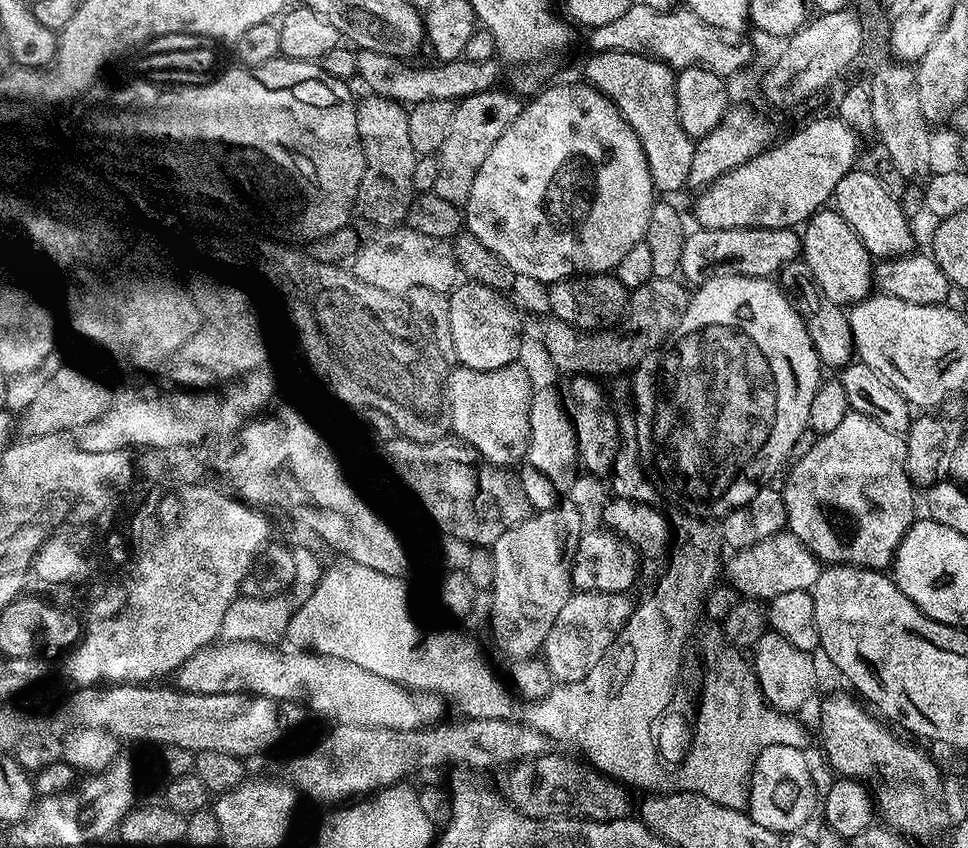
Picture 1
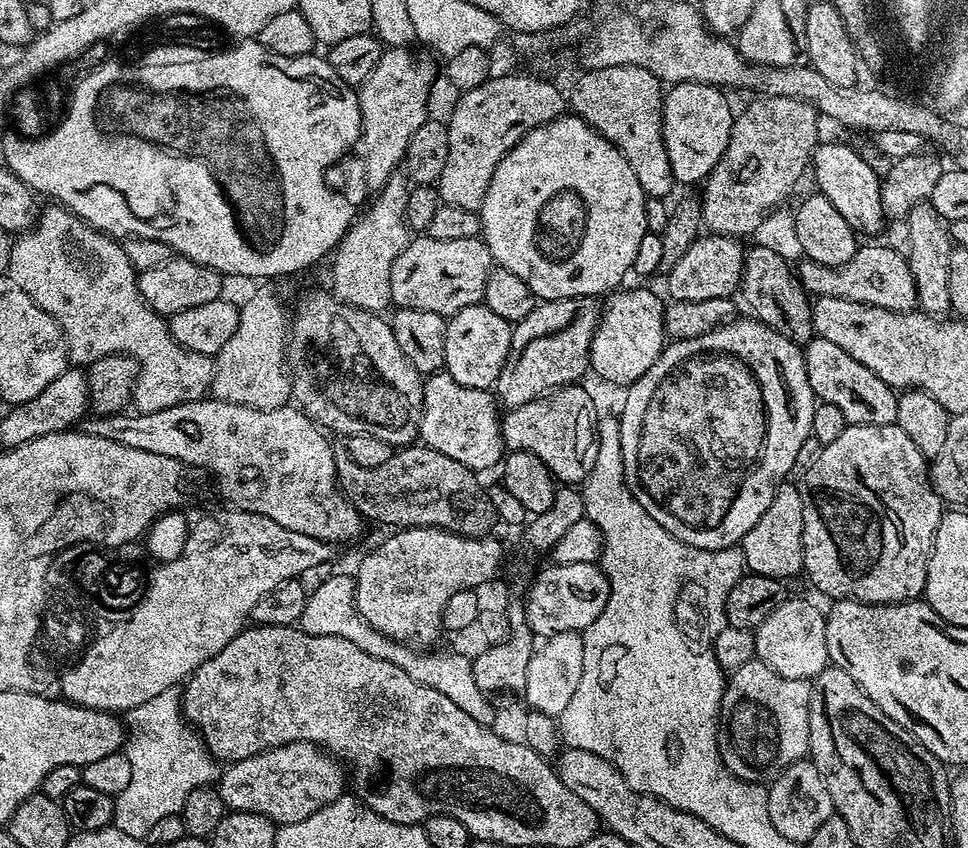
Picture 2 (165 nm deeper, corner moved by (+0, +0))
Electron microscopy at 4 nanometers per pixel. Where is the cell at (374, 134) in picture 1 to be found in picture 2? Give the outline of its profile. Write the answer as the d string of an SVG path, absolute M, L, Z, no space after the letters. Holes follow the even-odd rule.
M407 175L391 176L375 193L376 197L371 197L370 203L360 213L365 212L361 216L359 213L358 219L336 245L331 257L330 291L344 304L361 308L363 312L374 313L379 313L384 310L380 308L392 304L390 270L410 239L410 229L406 222L409 191L410 181Z

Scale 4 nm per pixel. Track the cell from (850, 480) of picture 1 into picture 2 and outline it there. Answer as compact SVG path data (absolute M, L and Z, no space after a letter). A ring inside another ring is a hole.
M848 424L834 442L823 445L821 452L808 468L803 469L804 484L799 485L802 494L802 546L804 547L804 572L812 579L812 584L824 596L837 600L860 600L864 604L905 604L907 600L918 600L924 595L928 559L934 546L938 522L942 515L940 495L932 489L929 461L920 453L918 446L897 424L866 426Z

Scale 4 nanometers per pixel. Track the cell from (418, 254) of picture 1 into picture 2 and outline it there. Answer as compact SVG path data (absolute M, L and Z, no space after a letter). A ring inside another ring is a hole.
M427 234L417 235L409 239L408 245L398 254L390 270L390 294L392 304L401 308L414 310L430 310L445 318L453 316L466 306L481 303L486 290L486 278L491 274L494 261L490 250L484 245L480 236L474 238L454 238L451 242L438 242L438 238L430 238Z

